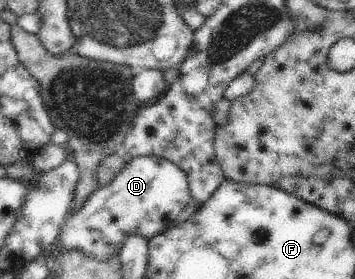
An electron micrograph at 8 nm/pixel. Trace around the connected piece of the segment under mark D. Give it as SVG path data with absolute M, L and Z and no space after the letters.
M153 155L132 158L111 184L99 187L83 208L68 216L57 240L43 250L37 260L46 263L49 255L56 257L59 252L71 250L81 250L97 260L109 260L113 254L119 254L123 242L131 234L153 239L166 232L188 204L189 184L183 170L173 162Z

